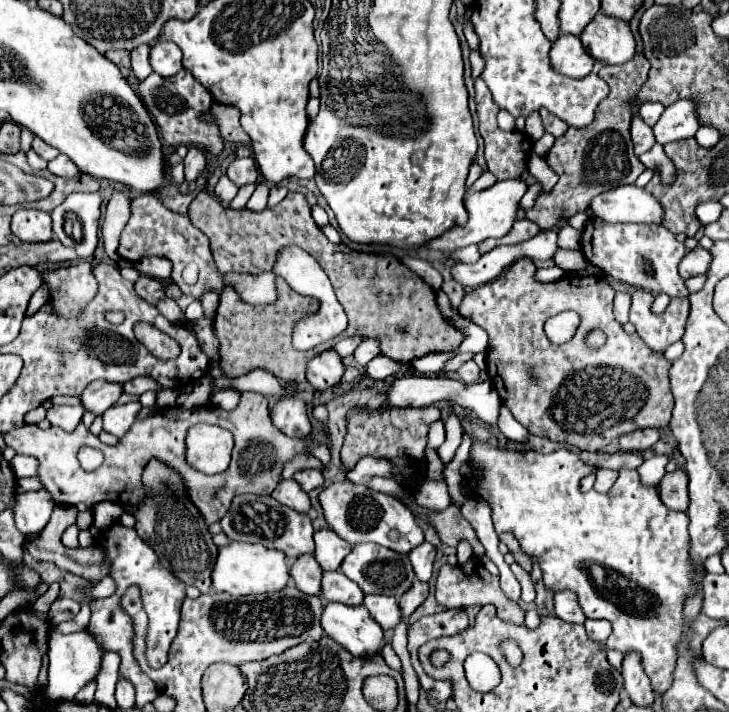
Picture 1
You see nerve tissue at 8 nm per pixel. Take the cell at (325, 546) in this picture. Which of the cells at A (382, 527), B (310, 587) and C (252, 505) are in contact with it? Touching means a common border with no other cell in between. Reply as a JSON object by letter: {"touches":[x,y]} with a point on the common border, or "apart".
{"A":{"touches":[340,536]},"B":{"touches":[318,563]},"C":{"touches":[314,541]}}

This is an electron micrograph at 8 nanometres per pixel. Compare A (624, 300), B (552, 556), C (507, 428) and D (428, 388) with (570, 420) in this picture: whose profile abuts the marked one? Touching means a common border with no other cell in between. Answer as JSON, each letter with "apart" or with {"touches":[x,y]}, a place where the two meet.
{"A":{"touches":[613,310]},"B":{"touches":[571,447]},"C":{"touches":[516,418]},"D":{"touches":[496,390]}}

